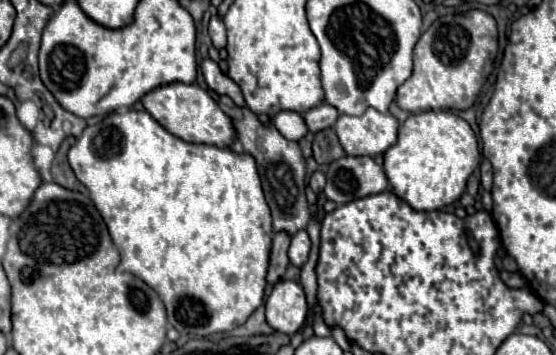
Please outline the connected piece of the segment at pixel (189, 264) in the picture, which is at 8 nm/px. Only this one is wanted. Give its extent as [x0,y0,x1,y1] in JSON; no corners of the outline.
[69,111,273,337]

